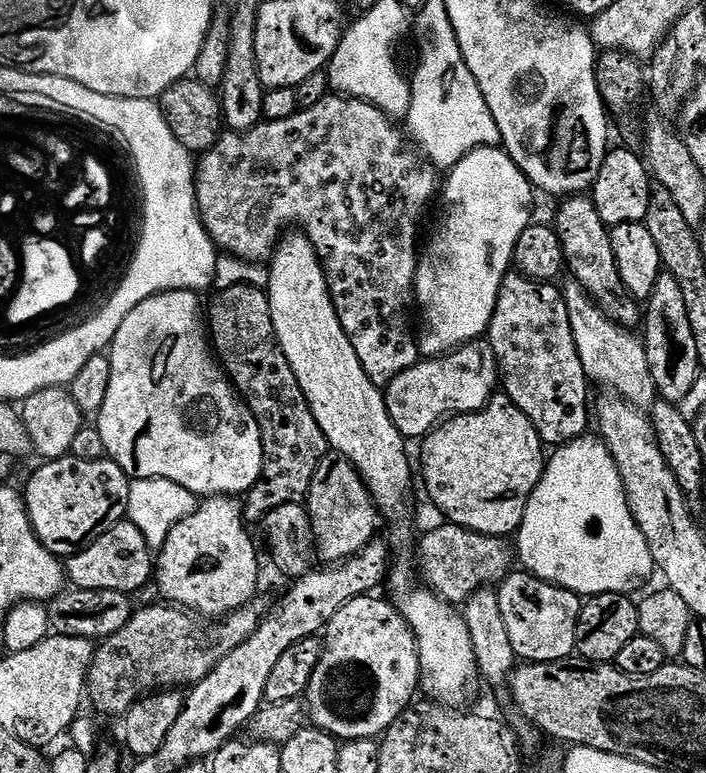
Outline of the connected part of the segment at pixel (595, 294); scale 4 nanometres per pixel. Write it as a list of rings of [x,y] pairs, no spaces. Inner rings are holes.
[[[568,198],[563,201],[564,209],[556,216],[554,229],[560,237],[563,256],[567,267],[572,267],[575,279],[591,297],[597,301],[616,300],[625,291],[615,264],[614,251],[611,249],[609,227],[599,217],[591,199]]]

